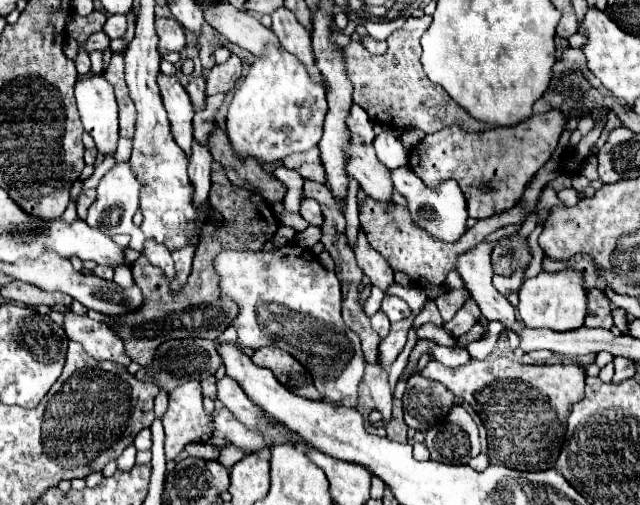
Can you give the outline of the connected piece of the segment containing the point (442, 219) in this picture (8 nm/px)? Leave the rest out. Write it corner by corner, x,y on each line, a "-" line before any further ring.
404,166
392,170
392,184
408,200
408,210
420,228
446,242
454,242
466,232
466,200
462,200
462,190
454,180
446,180
436,190
430,190
410,168

